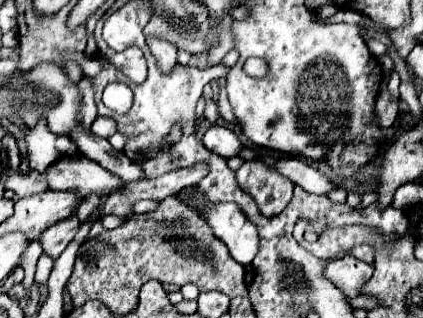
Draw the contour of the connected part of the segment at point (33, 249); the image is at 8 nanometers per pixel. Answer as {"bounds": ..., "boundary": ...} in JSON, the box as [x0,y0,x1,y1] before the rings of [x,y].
{"bounds":[21,238,43,288],"boundary":[[[39,238],[32,241],[27,250],[23,254],[21,259],[21,266],[24,269],[25,276],[22,284],[28,288],[34,283],[34,275],[36,271],[36,265],[39,257],[41,256],[43,250]]]}

